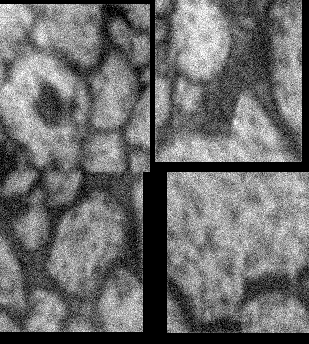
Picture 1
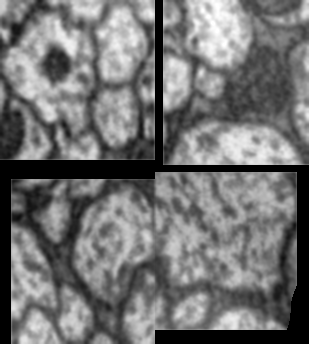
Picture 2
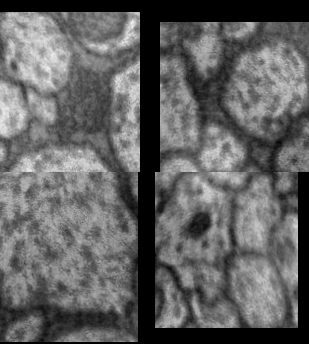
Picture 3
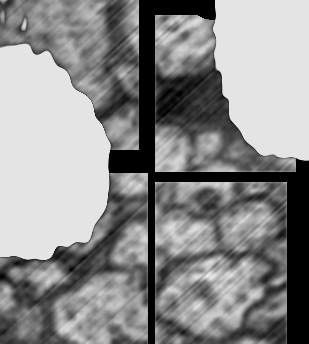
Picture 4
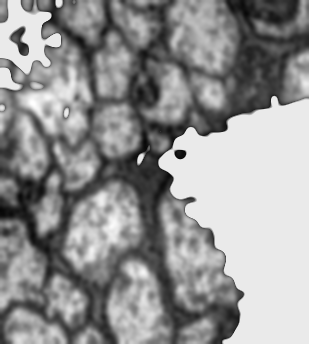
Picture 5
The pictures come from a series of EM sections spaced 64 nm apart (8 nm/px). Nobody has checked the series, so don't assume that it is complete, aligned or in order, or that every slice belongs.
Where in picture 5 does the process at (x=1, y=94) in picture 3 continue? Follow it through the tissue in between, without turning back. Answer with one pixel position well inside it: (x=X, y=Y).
(x=162, y=93)

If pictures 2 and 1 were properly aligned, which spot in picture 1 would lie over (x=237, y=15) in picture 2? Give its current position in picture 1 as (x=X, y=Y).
(x=216, y=22)

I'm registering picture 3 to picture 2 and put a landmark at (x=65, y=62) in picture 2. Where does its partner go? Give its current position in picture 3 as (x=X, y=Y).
(x=208, y=221)

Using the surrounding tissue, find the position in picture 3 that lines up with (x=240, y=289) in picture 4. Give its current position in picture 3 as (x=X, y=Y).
(x=194, y=263)

